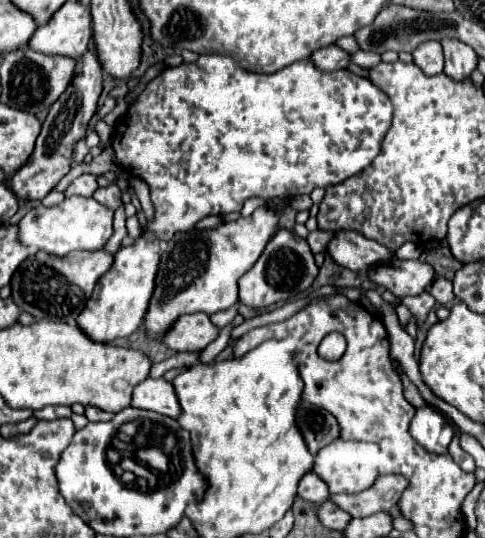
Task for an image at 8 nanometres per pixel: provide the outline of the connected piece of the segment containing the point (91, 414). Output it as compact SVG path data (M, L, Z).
M86 408L86 418L90 422L106 422L106 420L114 418L114 412L102 412L98 408Z

